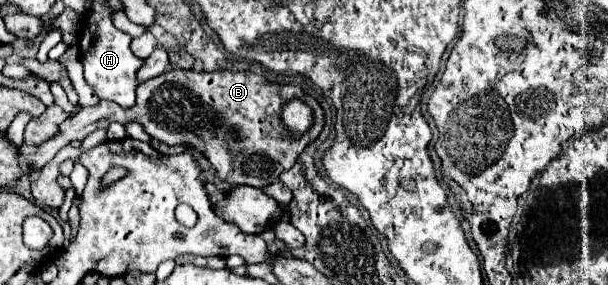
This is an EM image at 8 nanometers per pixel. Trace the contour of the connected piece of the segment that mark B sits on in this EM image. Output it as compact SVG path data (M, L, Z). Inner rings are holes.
M171 69L141 83L137 89L137 103L129 109L123 109L111 101L99 101L93 107L83 107L77 115L69 117L61 125L61 131L53 139L39 145L35 153L27 155L27 161L33 165L33 171L39 171L61 147L69 145L73 139L83 141L89 133L107 129L113 121L121 125L139 121L151 137L167 145L187 143L189 147L199 149L213 163L217 175L233 187L251 185L263 189L275 183L285 169L293 167L301 151L319 137L325 119L323 113L319 113L317 101L303 93L299 85L283 87L269 83L265 77L255 75L253 71L223 69L213 73L197 73L191 69ZM289 97L305 99L315 111L315 125L301 139L291 139L281 121L277 121L281 101L287 101Z

